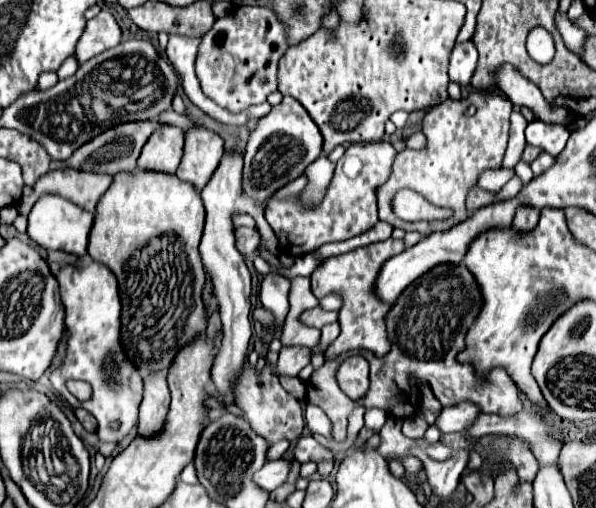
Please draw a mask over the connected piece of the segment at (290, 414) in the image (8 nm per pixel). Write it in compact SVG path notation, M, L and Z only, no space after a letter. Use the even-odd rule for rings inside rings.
M252 366L244 368L234 386L234 402L236 406L244 410L246 420L250 422L252 430L260 434L268 444L276 444L280 440L296 442L300 438L302 428L304 428L302 404L280 386L278 376L274 374L272 366L266 366L260 372L256 372Z

